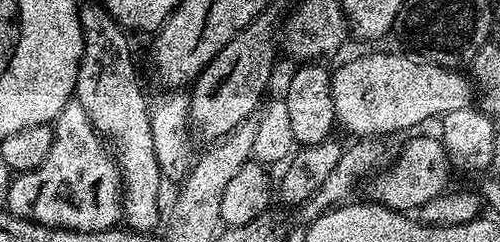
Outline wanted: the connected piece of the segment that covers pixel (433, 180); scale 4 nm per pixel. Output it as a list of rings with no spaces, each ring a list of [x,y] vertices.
[[[421,134],[411,139],[398,154],[396,151],[395,157],[384,170],[368,179],[368,197],[392,210],[416,212],[419,204],[427,204],[427,200],[435,200],[435,196],[445,193],[450,185],[449,170],[451,163],[440,137],[428,138]]]

